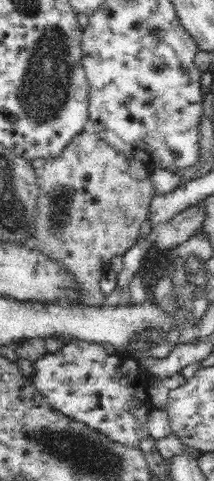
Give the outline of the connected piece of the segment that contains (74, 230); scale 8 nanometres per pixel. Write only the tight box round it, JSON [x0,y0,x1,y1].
[34,130,157,306]

